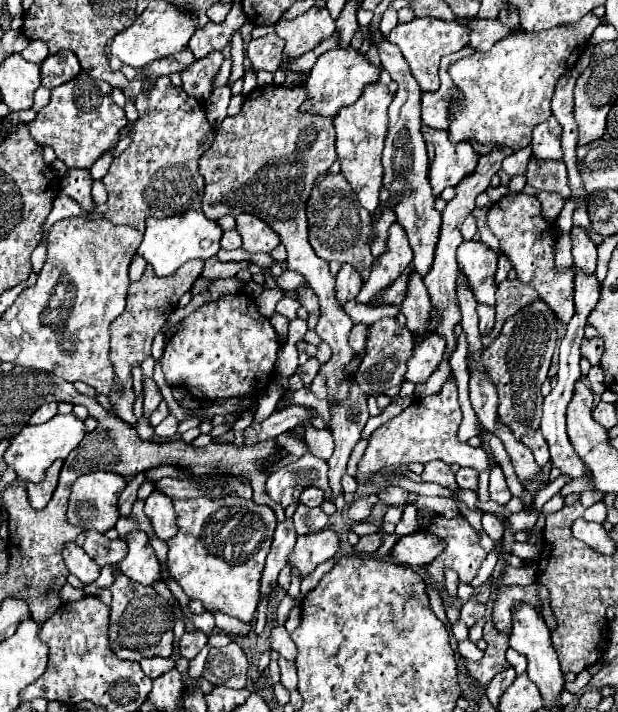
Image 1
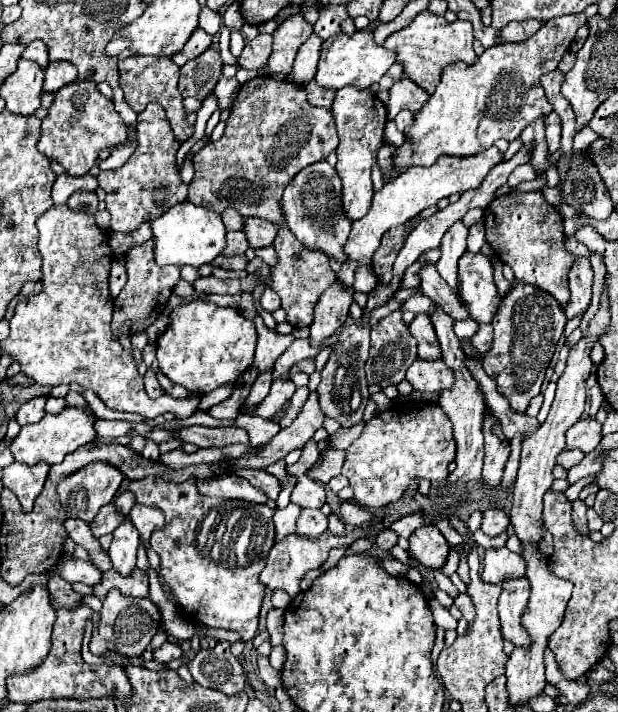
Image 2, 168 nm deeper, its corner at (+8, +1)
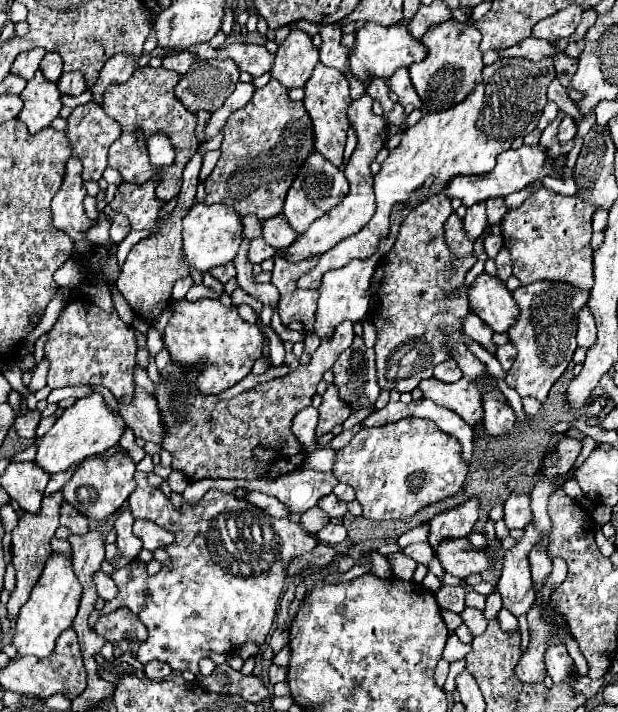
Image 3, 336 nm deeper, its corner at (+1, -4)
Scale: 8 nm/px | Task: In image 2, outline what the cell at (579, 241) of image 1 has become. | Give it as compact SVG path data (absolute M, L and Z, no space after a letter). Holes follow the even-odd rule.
M576 257L570 269L570 303L566 307L566 317L572 319L578 313L584 313L592 297L592 267L588 257Z

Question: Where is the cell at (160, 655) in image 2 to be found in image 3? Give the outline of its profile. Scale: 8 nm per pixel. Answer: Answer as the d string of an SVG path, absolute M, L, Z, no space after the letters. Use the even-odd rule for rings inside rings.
M147 662L145 664L145 668L143 668L143 672L147 674L147 678L151 678L151 680L165 680L167 676L171 676L171 668L169 666L163 666L161 662Z

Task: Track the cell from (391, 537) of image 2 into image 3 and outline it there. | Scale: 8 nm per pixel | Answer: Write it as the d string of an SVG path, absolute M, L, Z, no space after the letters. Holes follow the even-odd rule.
M427 542L411 544L411 546L403 548L403 554L409 556L409 558L413 558L413 560L419 562L419 564L425 564L425 566L427 566L427 564L431 562L431 558L433 558L433 550L431 550L431 546L429 546Z

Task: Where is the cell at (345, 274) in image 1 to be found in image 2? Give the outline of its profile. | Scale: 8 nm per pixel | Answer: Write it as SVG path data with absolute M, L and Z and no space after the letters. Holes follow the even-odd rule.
M340 281L332 283L324 291L324 295L318 299L314 321L310 325L312 345L320 345L346 321L348 307L352 305L352 293L354 289L340 285Z

